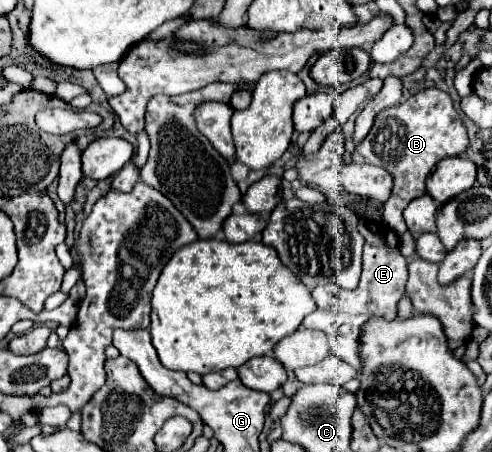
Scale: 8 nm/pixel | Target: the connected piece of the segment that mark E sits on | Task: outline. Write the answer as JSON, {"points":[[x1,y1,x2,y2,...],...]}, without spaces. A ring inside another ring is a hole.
{"points":[[364,219,358,223,358,229,366,241,364,255,362,255,362,275,360,275,358,287,352,291,346,291,334,283,314,287,312,297,314,297,318,309,314,313,310,313,296,331,300,331,300,329,324,331,324,335,328,337,328,355,342,357,354,371,360,373,362,371,360,343,362,343,364,325,372,317,382,317,386,321,396,319,396,305,404,295,404,285,406,285,406,277,408,277,408,261,400,253,398,235,394,231,390,231,388,225,384,225,382,221],[380,231,388,231,388,237]]}

